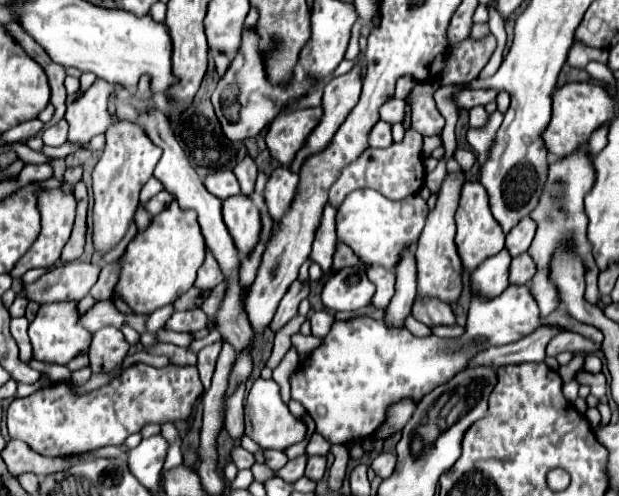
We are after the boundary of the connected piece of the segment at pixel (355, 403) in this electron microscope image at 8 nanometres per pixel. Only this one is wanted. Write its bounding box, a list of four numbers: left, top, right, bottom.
[291,285,603,445]

